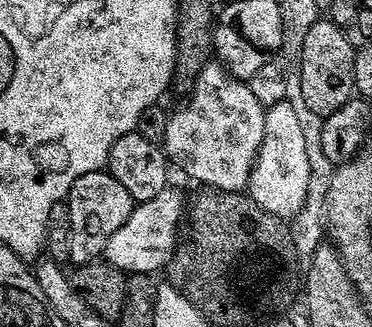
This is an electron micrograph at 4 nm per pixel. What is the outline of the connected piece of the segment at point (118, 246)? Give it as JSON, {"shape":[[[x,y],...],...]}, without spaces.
{"shape":[[[174,186],[159,191],[155,198],[143,201],[134,207],[132,214],[111,234],[103,253],[104,259],[126,274],[157,274],[164,269],[179,243],[179,229],[187,208],[187,196]]]}

